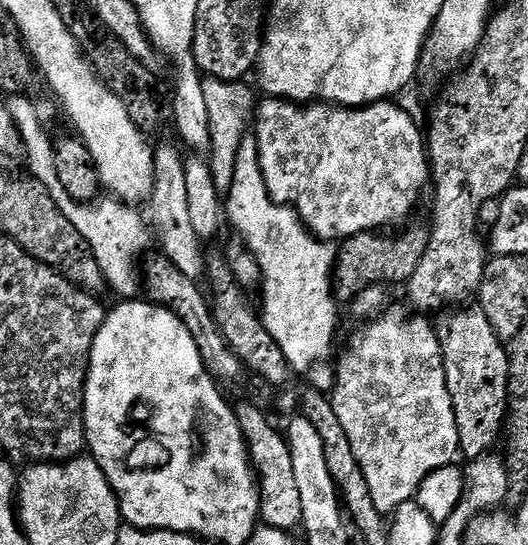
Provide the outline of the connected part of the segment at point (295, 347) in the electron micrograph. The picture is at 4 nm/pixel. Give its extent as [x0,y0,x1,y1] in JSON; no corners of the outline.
[224,135,338,374]

